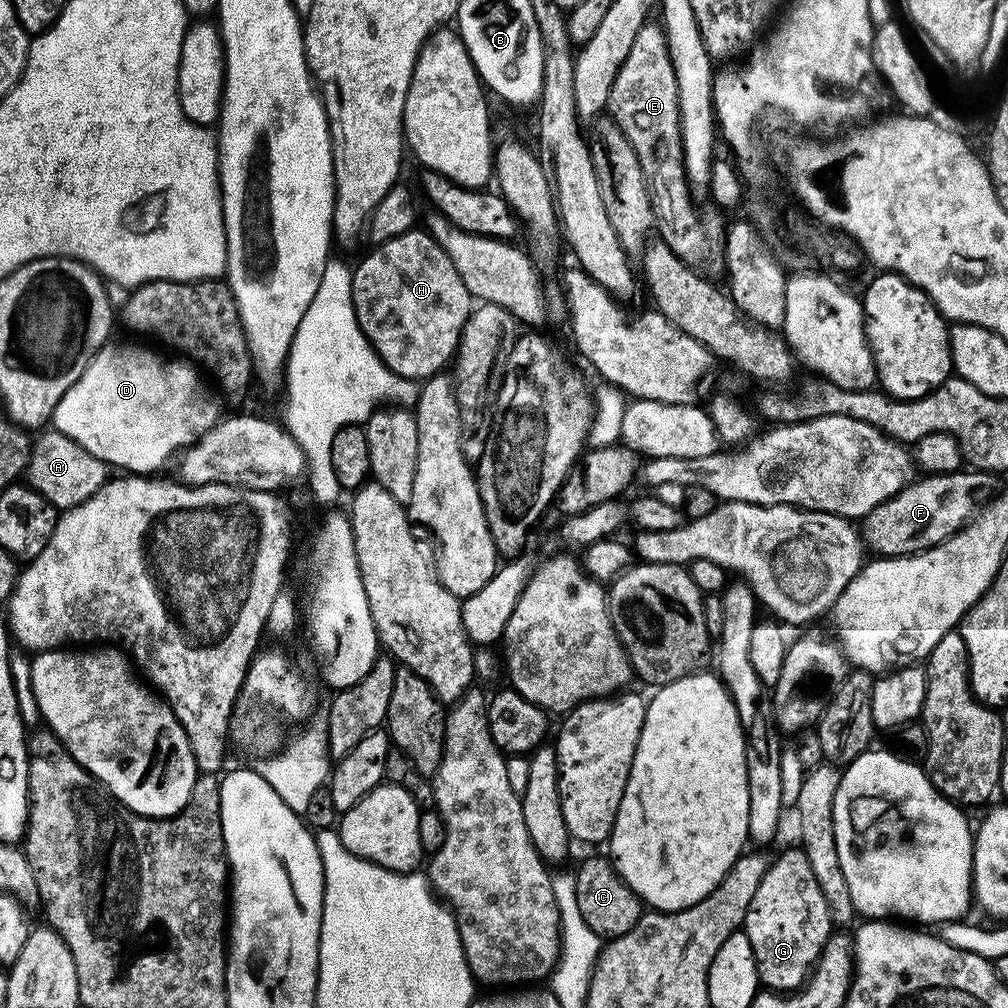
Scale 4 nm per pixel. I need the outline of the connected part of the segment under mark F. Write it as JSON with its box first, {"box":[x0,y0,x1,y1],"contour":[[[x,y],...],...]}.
{"box":[862,470,997,558],"contour":[[[979,470],[948,472],[945,476],[925,475],[870,510],[862,520],[863,543],[869,549],[872,547],[880,558],[914,556],[927,548],[937,548],[992,499],[997,491],[996,480],[993,473]]]}

